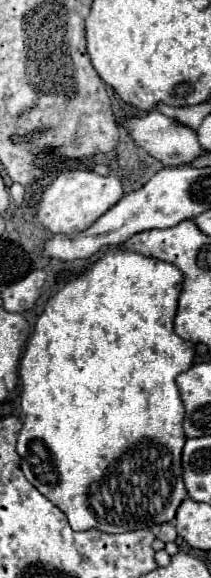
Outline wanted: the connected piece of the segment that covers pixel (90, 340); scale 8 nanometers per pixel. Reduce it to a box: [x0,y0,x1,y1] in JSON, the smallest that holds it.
[17,248,195,534]

